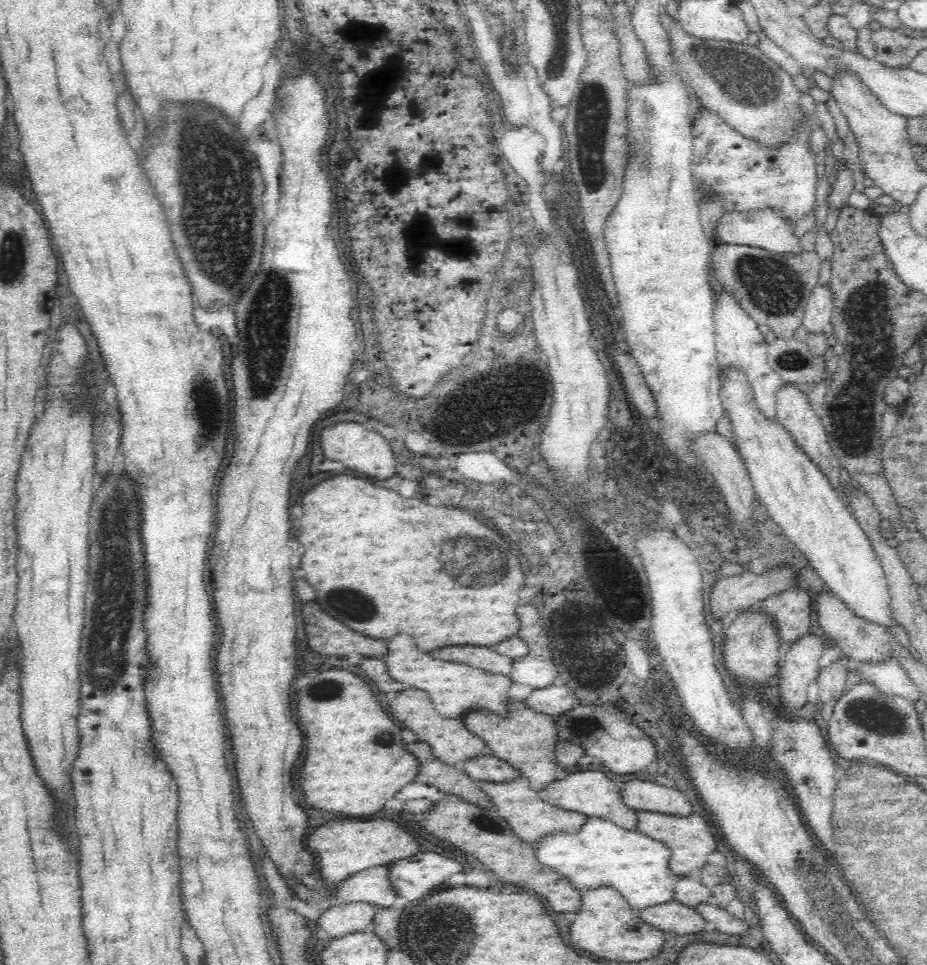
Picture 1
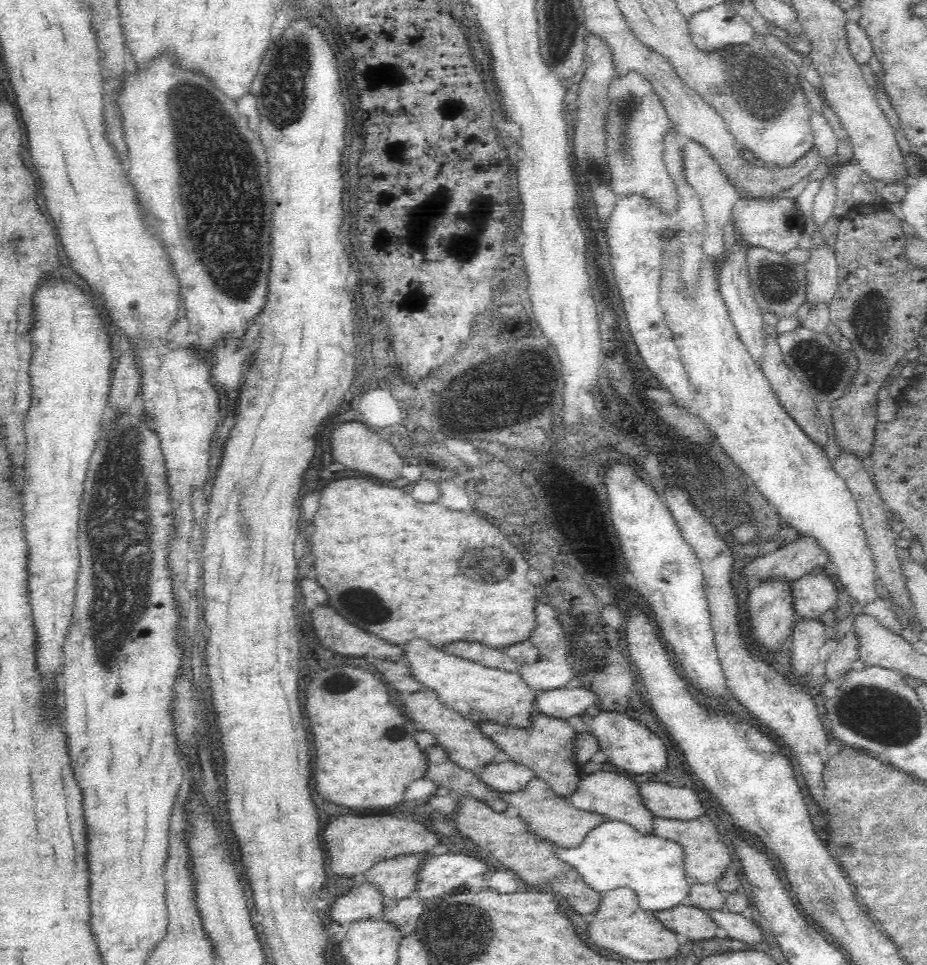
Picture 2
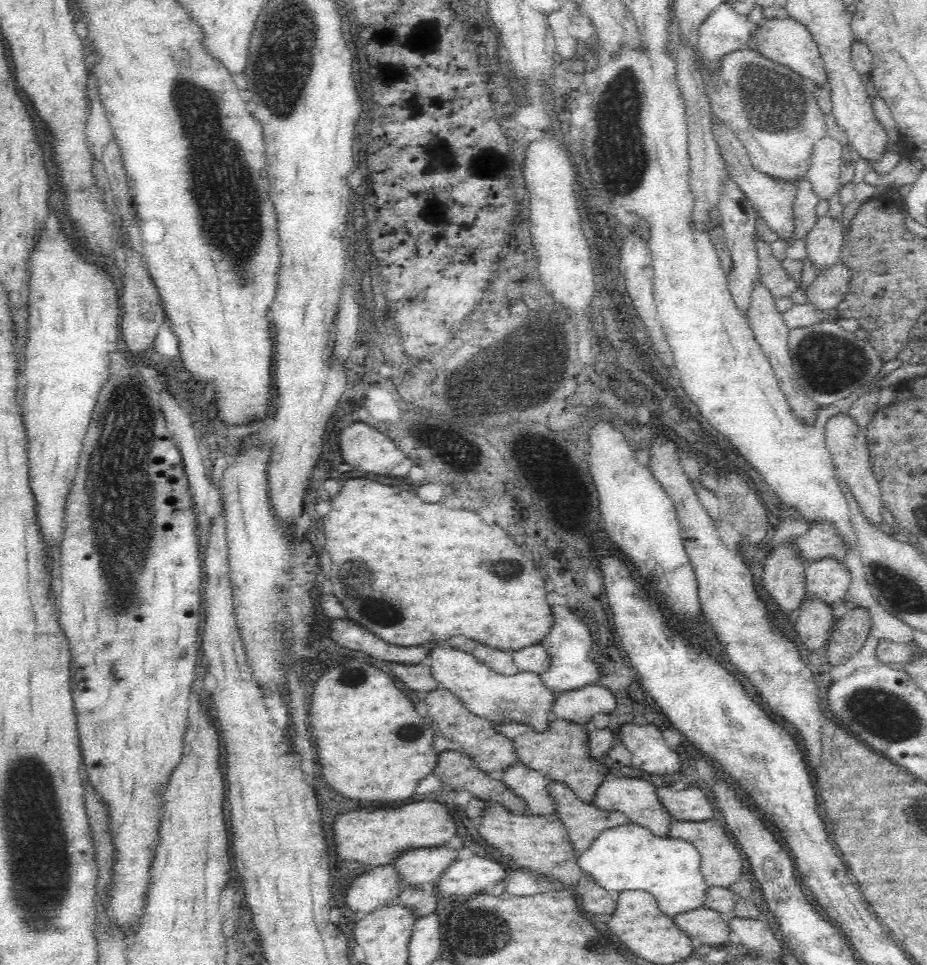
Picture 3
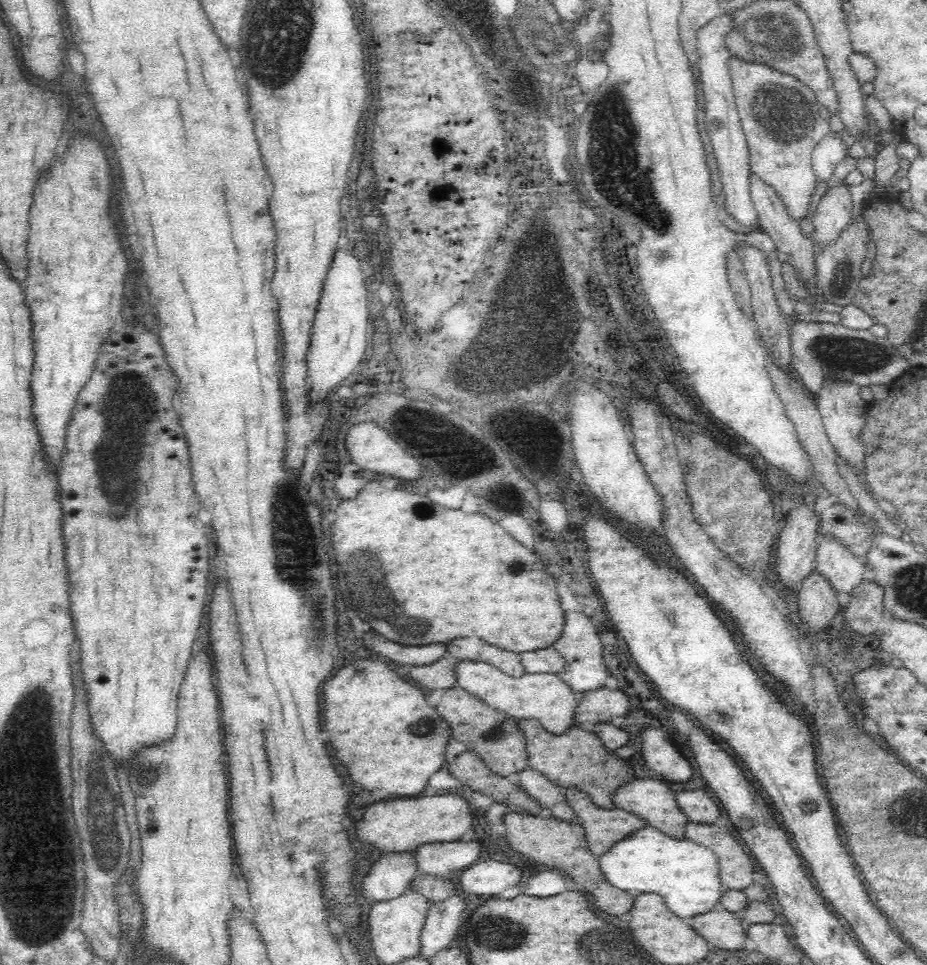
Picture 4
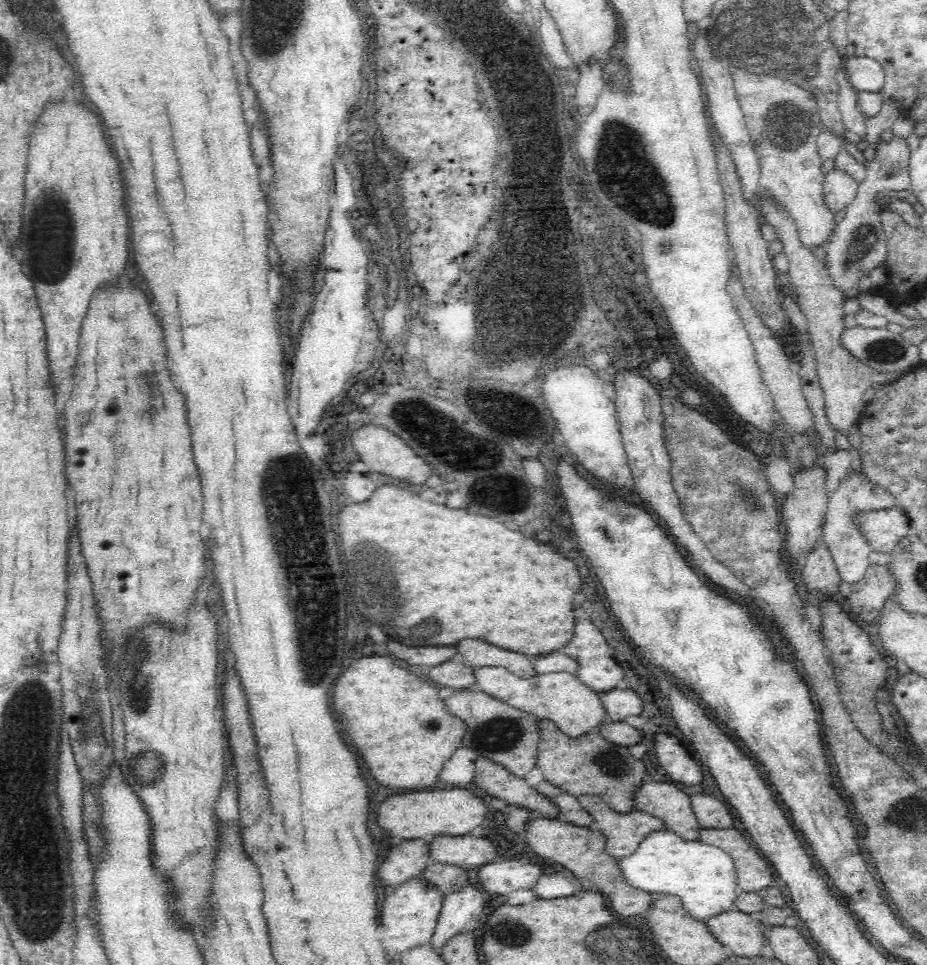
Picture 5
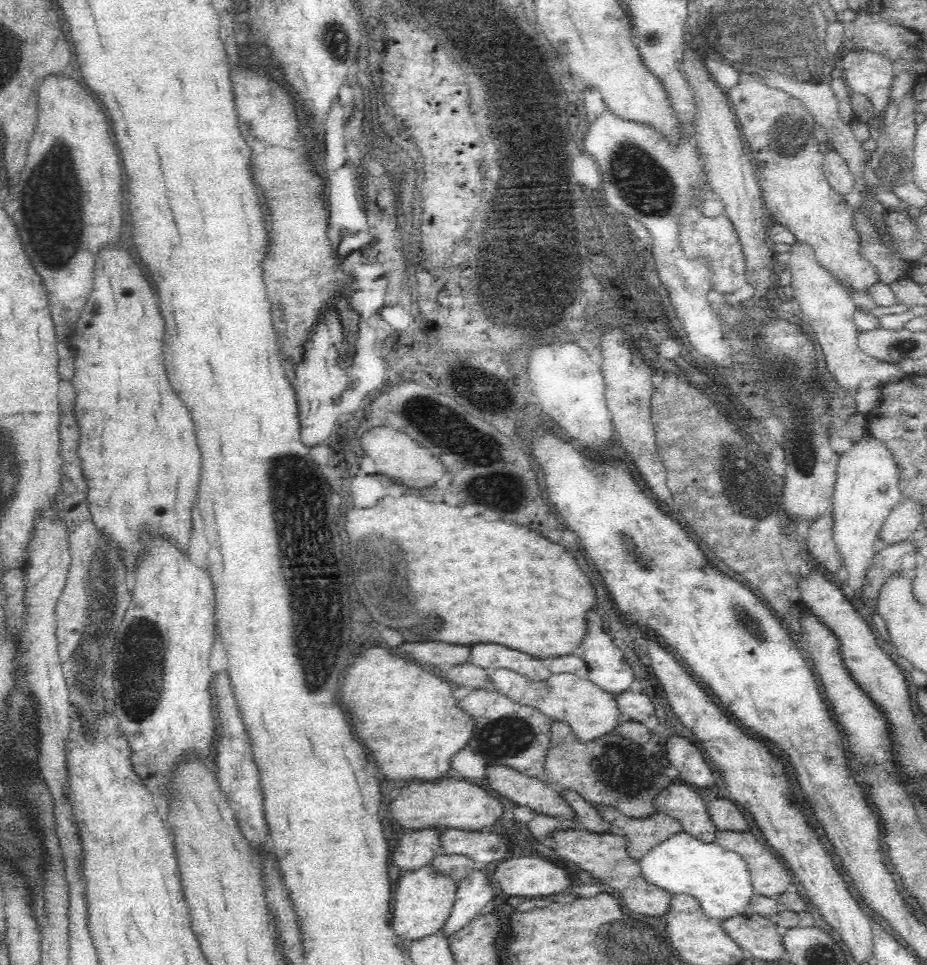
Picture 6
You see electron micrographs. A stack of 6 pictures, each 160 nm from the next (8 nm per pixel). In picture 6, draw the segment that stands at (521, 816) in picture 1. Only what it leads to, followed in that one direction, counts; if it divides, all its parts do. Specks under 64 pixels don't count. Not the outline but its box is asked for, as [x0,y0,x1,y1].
[596,805,683,860]

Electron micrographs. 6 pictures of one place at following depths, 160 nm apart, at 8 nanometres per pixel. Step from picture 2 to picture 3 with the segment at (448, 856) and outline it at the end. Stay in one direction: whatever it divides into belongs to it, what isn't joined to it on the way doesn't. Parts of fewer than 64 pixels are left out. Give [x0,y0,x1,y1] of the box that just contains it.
[433,856,506,896]

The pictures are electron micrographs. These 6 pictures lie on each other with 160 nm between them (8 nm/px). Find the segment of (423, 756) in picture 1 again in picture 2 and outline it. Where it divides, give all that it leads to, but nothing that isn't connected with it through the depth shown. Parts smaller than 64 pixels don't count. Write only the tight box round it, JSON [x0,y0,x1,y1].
[424,744,509,812]

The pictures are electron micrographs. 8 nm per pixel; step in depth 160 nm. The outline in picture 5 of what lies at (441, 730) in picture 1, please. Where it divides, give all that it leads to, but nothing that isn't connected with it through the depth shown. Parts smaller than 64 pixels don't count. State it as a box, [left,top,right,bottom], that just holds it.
[444,687,540,778]

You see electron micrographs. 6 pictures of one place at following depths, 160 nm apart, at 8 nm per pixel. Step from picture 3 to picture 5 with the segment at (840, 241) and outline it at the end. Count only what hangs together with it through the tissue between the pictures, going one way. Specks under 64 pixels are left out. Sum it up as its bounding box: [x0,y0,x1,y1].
[823,167,859,212]

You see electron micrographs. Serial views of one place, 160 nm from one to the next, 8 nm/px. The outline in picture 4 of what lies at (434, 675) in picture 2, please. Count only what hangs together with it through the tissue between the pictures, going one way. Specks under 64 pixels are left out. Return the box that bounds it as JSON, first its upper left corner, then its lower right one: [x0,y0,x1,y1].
[456,660,584,735]

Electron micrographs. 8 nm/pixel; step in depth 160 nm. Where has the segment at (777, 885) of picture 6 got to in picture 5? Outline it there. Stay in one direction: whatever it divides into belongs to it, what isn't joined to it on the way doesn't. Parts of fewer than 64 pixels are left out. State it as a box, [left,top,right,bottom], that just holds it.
[700,828,778,892]

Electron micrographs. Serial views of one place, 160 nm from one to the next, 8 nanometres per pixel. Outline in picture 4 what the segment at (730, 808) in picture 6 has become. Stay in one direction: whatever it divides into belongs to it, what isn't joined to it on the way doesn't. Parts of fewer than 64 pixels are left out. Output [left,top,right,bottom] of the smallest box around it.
[676,790,722,824]

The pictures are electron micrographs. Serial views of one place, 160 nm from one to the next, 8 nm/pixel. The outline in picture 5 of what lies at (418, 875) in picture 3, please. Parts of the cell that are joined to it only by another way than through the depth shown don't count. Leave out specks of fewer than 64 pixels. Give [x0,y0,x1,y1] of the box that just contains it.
[429,833,496,867]

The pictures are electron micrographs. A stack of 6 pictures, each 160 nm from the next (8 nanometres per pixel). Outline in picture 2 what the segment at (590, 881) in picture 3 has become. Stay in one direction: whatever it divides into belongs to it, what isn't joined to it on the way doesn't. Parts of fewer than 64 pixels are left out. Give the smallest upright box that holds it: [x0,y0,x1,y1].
[456,797,603,917]

